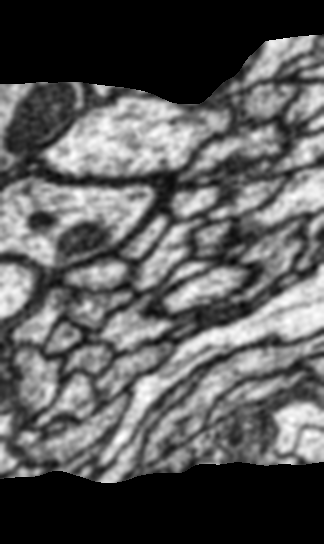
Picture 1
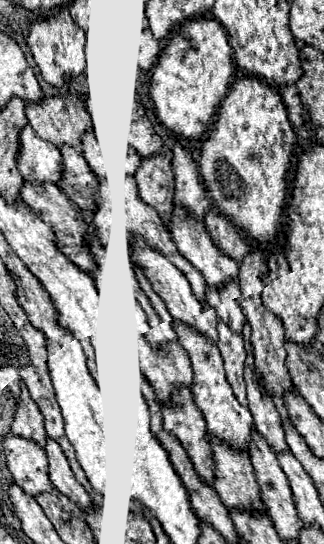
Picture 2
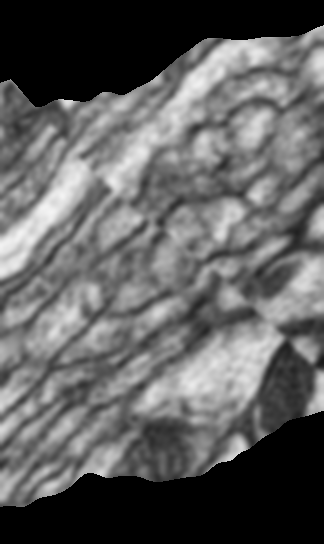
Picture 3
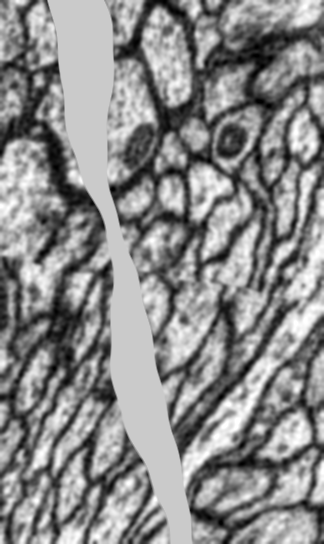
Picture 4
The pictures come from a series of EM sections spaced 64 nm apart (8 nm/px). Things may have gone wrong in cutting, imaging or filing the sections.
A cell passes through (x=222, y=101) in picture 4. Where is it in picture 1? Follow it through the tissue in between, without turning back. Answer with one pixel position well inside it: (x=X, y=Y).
(x=38, y=330)

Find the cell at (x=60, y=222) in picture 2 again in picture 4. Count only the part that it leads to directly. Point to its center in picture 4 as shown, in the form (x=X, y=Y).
(x=284, y=193)

